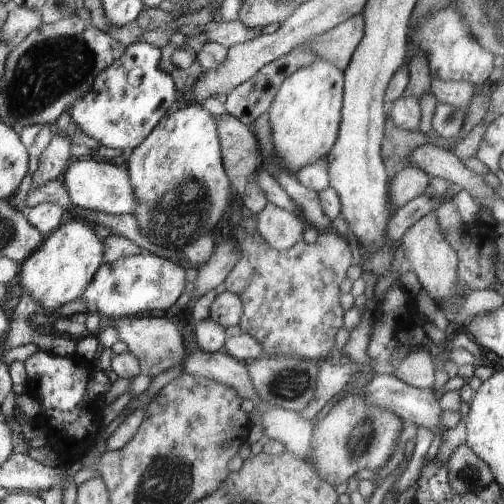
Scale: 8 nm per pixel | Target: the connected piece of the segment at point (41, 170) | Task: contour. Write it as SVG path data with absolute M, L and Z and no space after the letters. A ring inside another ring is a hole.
M54 134L53 139L48 144L48 147L40 154L39 168L32 174L31 188L36 189L45 186L52 180L63 177L64 172L69 168L69 160L73 160L72 142L69 136L59 137Z

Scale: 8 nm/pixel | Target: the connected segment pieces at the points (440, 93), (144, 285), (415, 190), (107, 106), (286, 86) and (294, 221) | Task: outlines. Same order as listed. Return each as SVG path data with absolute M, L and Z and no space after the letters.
M433 78L430 90L441 104L449 103L465 112L468 111L469 105L476 95L473 83L469 81L444 81L440 78Z
M141 252L112 263L104 262L94 281L84 292L83 301L88 304L88 311L116 320L136 317L153 310L169 310L183 296L185 286L187 272L177 261L157 256L155 253Z
M411 164L394 176L390 182L390 197L395 213L408 202L425 194L431 178L427 171Z
M141 40L129 45L127 52L96 78L94 89L77 101L69 114L79 130L101 145L132 152L150 136L180 95L174 78L162 67L162 49Z
M323 59L311 67L299 69L281 85L267 113L274 152L283 169L296 174L325 158L334 148L342 124L345 86L345 72Z
M269 203L263 212L255 217L257 230L263 238L278 251L289 250L303 241L305 222L296 212L289 212L280 206Z

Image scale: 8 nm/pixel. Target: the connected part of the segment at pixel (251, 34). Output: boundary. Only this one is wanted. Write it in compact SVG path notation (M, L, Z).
M239 19L234 21L219 21L209 22L205 26L205 35L208 41L222 44L228 49L235 45L249 42L256 36L256 30L249 28L246 24L243 24Z

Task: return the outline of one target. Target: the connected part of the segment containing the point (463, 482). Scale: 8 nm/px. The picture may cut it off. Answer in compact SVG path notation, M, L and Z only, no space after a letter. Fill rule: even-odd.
M465 442L448 460L450 483L456 493L478 493L495 481L492 468Z

